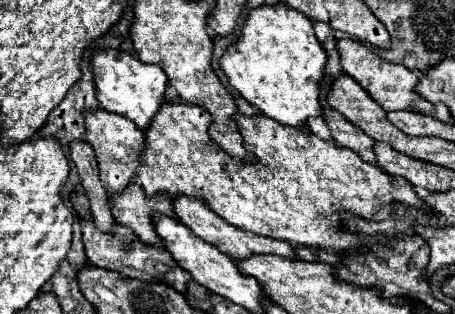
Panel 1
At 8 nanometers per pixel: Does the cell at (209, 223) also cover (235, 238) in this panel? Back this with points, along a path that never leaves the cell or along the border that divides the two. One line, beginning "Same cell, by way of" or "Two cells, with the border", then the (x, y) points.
Same cell, by way of (214, 234)

